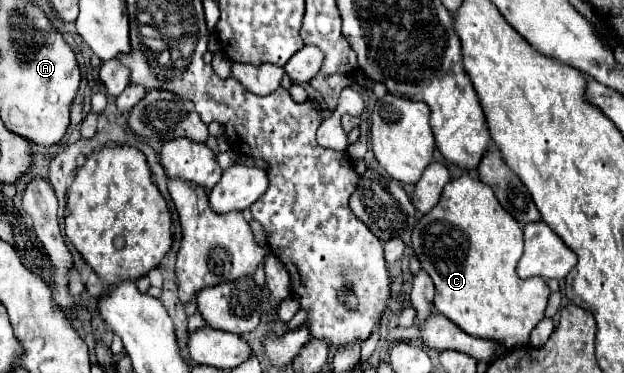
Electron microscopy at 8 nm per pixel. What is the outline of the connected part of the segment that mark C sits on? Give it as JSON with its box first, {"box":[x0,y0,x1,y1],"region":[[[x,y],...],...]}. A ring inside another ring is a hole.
{"box":[412,176,550,350],"region":[[[472,176],[450,180],[436,208],[418,220],[412,232],[412,248],[422,268],[434,280],[434,310],[450,318],[466,334],[500,342],[508,350],[528,344],[532,328],[544,318],[550,288],[542,278],[520,278],[516,274],[516,264],[524,248],[522,226],[498,204],[490,186]]]}

